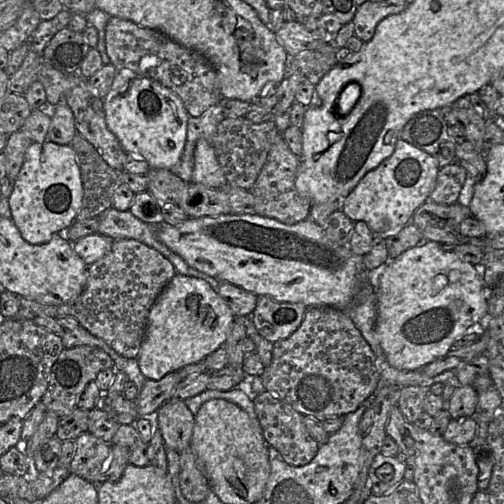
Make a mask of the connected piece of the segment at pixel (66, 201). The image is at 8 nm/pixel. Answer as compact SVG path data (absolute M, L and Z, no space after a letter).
M45 140L43 143L33 142L28 148L23 165L19 171L13 191L8 198L11 220L18 228L22 238L33 245L45 244L52 235L66 230L76 218L83 198L83 184L76 153L71 145L60 145Z

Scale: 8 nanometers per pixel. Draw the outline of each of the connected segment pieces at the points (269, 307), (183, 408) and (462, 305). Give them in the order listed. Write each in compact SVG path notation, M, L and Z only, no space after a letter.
M259 296L251 318L257 332L275 343L297 330L306 311L307 307L301 303L277 302L269 296Z
M170 399L153 416L166 447L177 452L190 448L195 415L183 400Z
M422 240L418 245L407 249L394 259L389 259L384 268L368 271L370 273L370 284L373 286L377 298L377 320L375 332L379 343L384 351L388 363L399 370L418 370L434 360L445 356L452 348L456 339L463 336L474 324L485 323L488 311L487 290L480 276L477 266L463 261L454 251L444 251L437 243Z

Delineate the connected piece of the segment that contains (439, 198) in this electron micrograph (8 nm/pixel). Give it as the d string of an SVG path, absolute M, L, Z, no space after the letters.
M457 162L441 167L428 200L445 205L457 202L466 179L465 169Z

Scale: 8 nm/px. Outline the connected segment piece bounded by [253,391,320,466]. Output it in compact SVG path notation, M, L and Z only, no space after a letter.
M264 391L253 397L254 409L261 425L262 435L267 444L278 452L279 457L284 462L290 465L304 466L311 462L311 460L316 456L320 444L310 435L305 424L303 423L303 417L307 415L297 412L290 404L279 399L268 391Z

